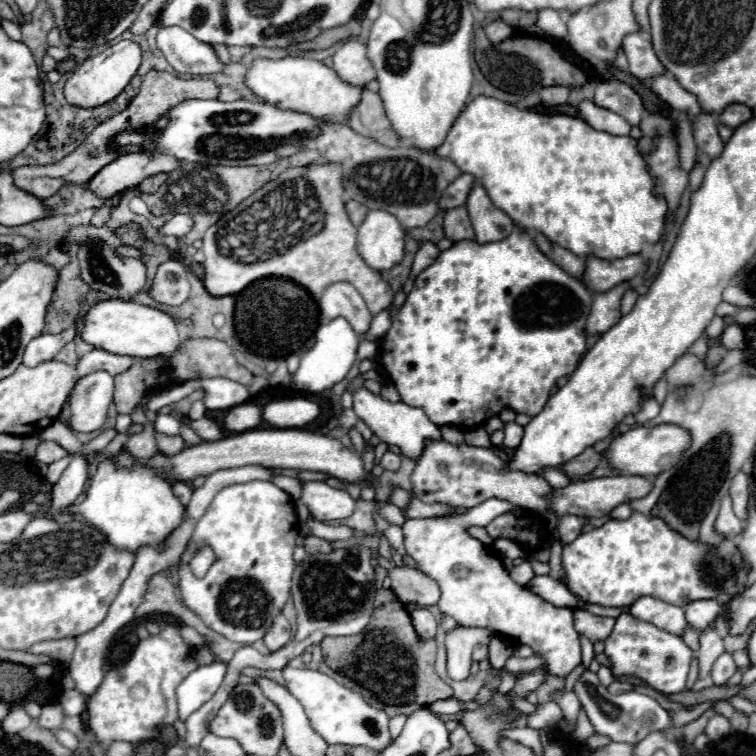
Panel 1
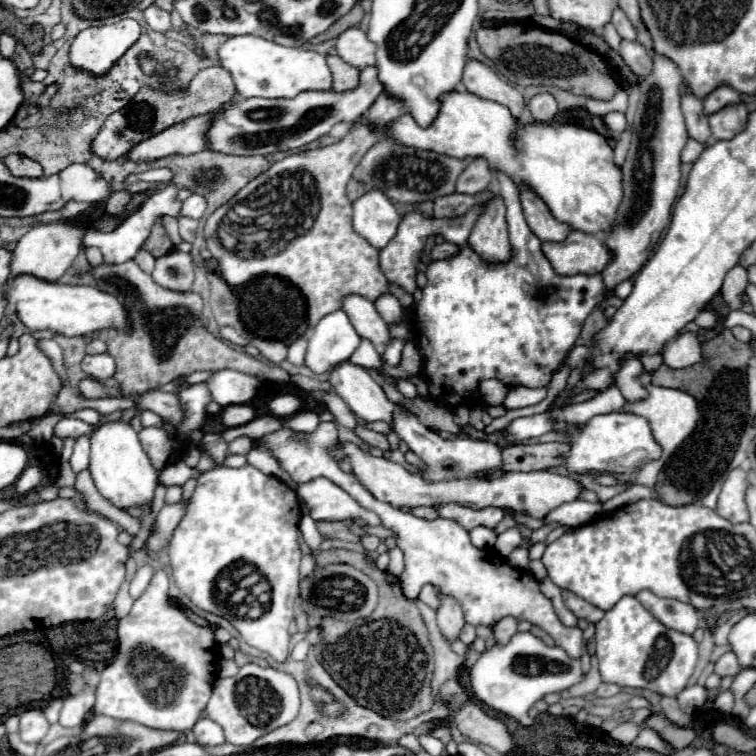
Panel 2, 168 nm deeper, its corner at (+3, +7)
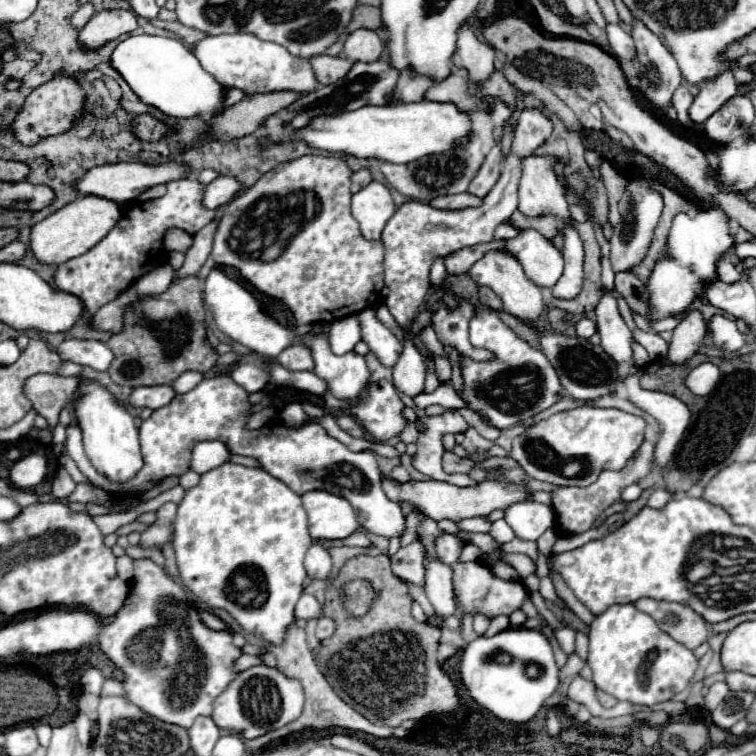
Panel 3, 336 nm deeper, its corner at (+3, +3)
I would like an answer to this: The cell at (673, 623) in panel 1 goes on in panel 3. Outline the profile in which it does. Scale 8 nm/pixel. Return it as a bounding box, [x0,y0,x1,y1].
[635,599,707,649]

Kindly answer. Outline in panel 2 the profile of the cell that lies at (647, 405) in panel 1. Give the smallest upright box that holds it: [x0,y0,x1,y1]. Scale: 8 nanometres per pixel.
[615,353,647,403]

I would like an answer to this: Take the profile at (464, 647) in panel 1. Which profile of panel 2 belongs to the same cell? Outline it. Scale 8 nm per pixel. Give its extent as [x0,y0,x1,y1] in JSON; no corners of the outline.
[437,595,465,639]

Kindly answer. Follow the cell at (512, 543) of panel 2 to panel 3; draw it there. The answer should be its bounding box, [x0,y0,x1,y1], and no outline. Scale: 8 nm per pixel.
[489,519,515,543]

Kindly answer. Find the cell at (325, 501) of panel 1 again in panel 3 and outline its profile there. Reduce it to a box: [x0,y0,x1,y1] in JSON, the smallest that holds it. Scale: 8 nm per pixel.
[303,491,359,539]

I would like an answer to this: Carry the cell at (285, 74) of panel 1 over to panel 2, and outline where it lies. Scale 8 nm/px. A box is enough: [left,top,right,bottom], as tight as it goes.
[217,35,331,97]

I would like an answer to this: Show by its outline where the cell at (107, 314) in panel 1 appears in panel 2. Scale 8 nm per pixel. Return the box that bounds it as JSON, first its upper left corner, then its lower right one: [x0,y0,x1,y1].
[5,275,129,337]

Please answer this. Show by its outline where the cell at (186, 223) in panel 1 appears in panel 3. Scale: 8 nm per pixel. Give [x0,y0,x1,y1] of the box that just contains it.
[201,177,241,209]

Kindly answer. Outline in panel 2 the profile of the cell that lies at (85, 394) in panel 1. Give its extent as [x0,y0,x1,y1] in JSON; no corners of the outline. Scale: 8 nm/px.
[81,353,115,381]

